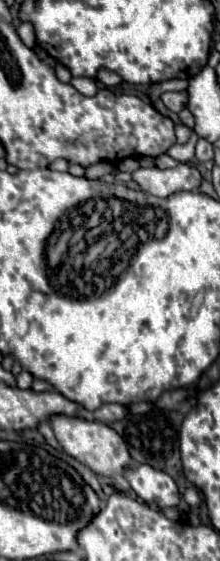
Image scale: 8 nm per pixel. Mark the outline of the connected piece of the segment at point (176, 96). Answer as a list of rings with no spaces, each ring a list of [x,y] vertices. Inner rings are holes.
[[[161,93],[161,101],[167,109],[179,113],[187,105],[187,93]]]

